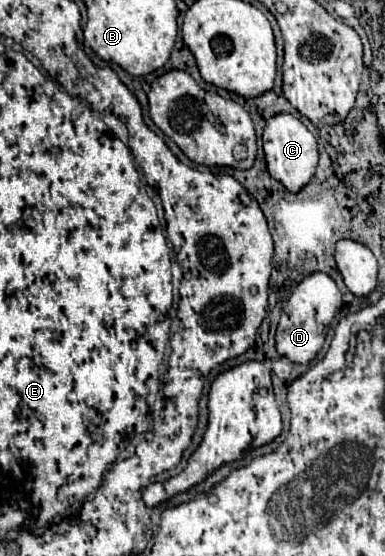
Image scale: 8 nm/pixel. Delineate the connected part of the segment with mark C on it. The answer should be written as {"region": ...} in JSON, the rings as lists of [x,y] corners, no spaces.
{"region":[[[280,113],[272,117],[266,127],[264,127],[264,155],[266,155],[266,165],[268,171],[274,179],[278,179],[288,191],[298,193],[314,175],[316,165],[318,165],[318,143],[316,137],[306,129],[306,125],[288,113]]]}

